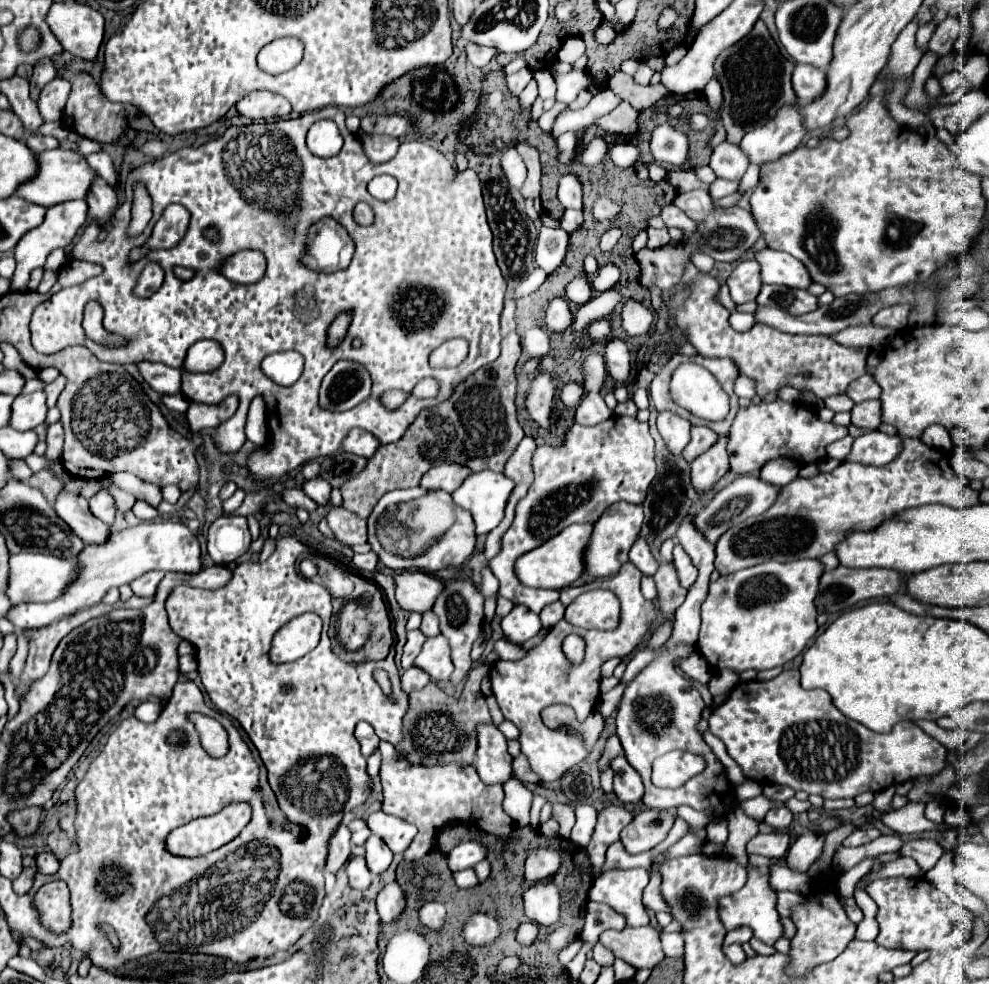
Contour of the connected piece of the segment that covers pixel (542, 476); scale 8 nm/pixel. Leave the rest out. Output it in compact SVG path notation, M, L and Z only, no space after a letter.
M613 416L597 426L573 424L563 446L537 446L531 458L531 468L535 480L527 496L519 500L515 520L503 534L501 550L489 560L489 568L499 580L499 596L511 600L513 604L523 604L539 614L543 606L557 602L559 592L521 586L513 574L513 562L527 550L537 548L575 522L593 524L611 504L619 500L631 504L641 504L645 500L647 488L655 478L653 438L649 434L649 424L629 416Z

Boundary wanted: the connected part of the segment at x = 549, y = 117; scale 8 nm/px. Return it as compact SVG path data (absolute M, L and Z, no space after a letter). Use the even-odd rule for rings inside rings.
M555 104L555 106L553 106L549 112L543 112L543 114L541 114L541 118L537 120L539 128L541 128L543 132L549 132L549 130L551 130L551 124L553 124L553 118L555 118L555 116L557 116L557 114L559 114L563 108L565 108L565 106Z

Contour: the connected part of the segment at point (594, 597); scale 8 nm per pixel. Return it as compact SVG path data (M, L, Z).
M609 590L585 592L573 602L567 622L579 628L611 630L619 622L619 600Z

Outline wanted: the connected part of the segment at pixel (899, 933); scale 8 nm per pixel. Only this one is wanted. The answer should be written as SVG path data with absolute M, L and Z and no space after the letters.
M925 878L875 880L867 886L867 894L879 906L877 912L879 936L875 942L883 948L943 952L961 946L971 938L973 914L959 904L939 902L937 892L931 892L931 884Z

